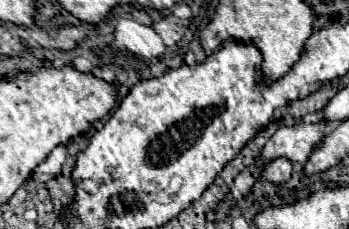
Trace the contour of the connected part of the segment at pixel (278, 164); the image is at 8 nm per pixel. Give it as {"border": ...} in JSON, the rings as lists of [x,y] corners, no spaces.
{"border":[[[276,158],[262,170],[262,178],[270,184],[284,184],[292,176],[292,164],[286,158]]]}

